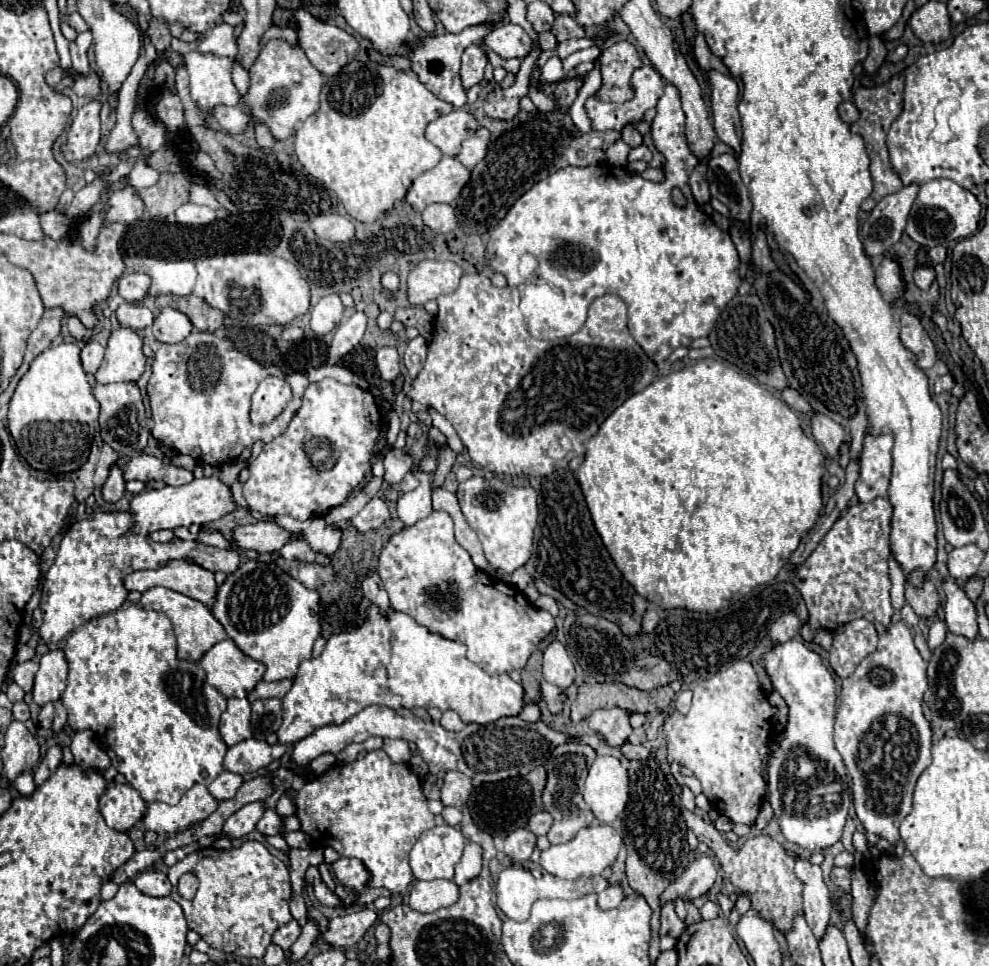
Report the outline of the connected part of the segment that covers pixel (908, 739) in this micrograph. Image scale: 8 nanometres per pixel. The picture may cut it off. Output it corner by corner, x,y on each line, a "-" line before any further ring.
895,622
879,636
877,650
863,658
857,670
841,682
839,712
835,720
835,748
853,780
851,790
855,812
869,836
883,836
893,844
899,840
901,820
911,812
915,782
931,764
931,726
923,716
923,694
927,690
925,668
927,664
913,644
911,630
905,624

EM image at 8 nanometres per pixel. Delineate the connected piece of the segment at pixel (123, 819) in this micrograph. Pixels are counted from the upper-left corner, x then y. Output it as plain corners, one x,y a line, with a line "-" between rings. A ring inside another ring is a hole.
109,784
99,800
99,812
109,828
129,830
145,814
145,800
129,784

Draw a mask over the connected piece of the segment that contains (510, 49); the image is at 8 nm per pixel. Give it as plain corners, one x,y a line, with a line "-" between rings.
503,22
497,26
487,38
485,44
497,52
501,58
523,58
531,50
531,36
521,28
511,22

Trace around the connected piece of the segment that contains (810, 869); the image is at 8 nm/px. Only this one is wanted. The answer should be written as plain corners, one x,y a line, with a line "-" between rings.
809,860
795,862
795,876
799,876
803,884
803,916
819,940
829,924
831,912
831,896
829,888
823,880
821,866
811,864

